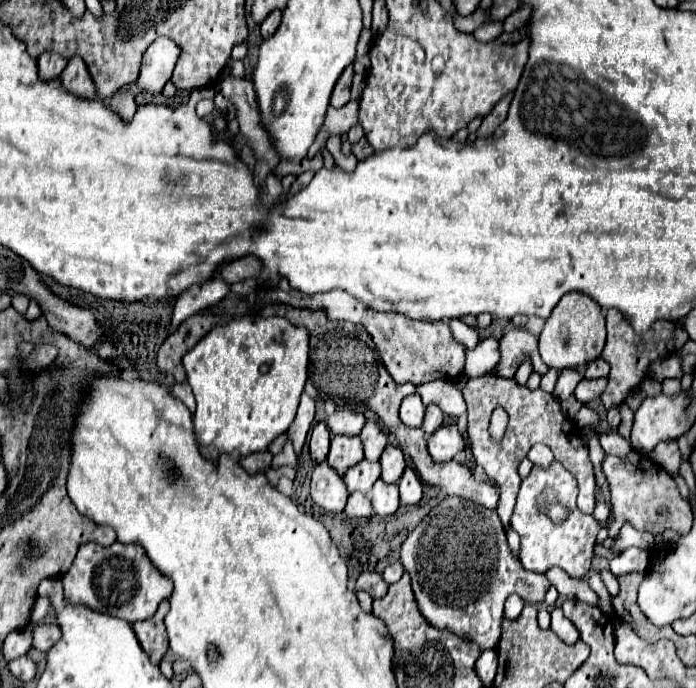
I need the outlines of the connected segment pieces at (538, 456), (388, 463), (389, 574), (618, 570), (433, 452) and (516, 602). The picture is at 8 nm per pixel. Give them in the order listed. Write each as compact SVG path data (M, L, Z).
M533 445L531 451L527 453L527 459L533 465L541 465L541 467L549 467L553 463L553 453L549 453L549 449L545 445Z
M389 443L381 455L381 479L385 483L397 483L399 477L403 475L403 469L405 469L405 455L403 451L399 449L399 445L395 443Z
M397 561L397 563L391 563L385 571L383 571L383 577L387 583L397 583L401 577L403 577L403 565Z
M629 547L619 557L609 561L609 571L615 577L627 575L627 573L643 573L647 567L649 567L647 553L643 549L637 549L637 547Z
M443 425L429 437L429 455L437 463L451 461L463 449L465 449L465 439L457 431L457 425Z
M511 595L507 599L507 603L505 603L505 617L511 619L511 621L517 621L521 611L523 611L523 607L525 607L525 603L517 595Z

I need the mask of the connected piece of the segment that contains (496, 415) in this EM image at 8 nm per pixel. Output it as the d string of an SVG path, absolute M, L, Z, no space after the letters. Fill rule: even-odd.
M495 409L491 415L489 433L493 441L499 441L507 428L508 415L504 409Z

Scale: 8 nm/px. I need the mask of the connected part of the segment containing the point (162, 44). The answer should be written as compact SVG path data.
M165 37L155 39L143 55L141 75L137 79L137 85L151 93L163 91L165 83L171 81L179 55L181 55L181 49L177 47L177 43L173 43L171 39L165 39Z

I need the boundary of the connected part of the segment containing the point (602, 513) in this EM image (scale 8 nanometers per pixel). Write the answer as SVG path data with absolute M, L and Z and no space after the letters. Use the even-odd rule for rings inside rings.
M597 485L597 489L595 489L595 511L593 511L593 517L595 517L599 523L605 523L607 517L609 517L609 507L607 507L607 503L605 503L605 497L603 497L601 489L599 489L599 485Z

